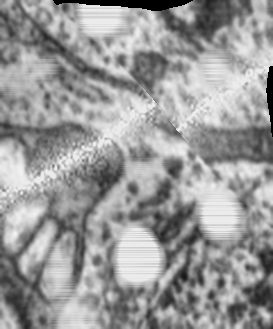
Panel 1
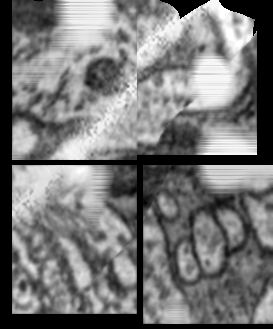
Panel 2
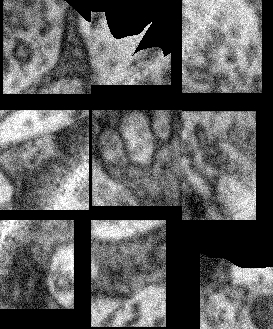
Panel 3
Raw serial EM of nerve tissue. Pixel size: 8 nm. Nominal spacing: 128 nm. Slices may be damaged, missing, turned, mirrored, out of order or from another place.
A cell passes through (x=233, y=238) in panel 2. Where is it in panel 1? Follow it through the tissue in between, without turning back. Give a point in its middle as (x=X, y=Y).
(x=18, y=225)

